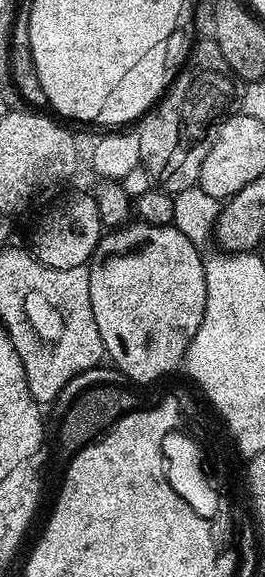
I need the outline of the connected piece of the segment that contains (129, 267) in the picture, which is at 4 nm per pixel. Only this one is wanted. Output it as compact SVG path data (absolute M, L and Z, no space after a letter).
M132 221L109 230L100 240L99 248L91 255L90 304L94 322L104 346L104 354L128 379L136 383L152 383L168 375L184 362L194 333L202 325L206 313L206 277L201 248L174 225Z

